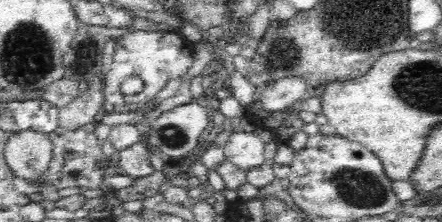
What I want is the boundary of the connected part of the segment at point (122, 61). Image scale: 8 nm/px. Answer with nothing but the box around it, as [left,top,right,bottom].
[101,30,193,115]

